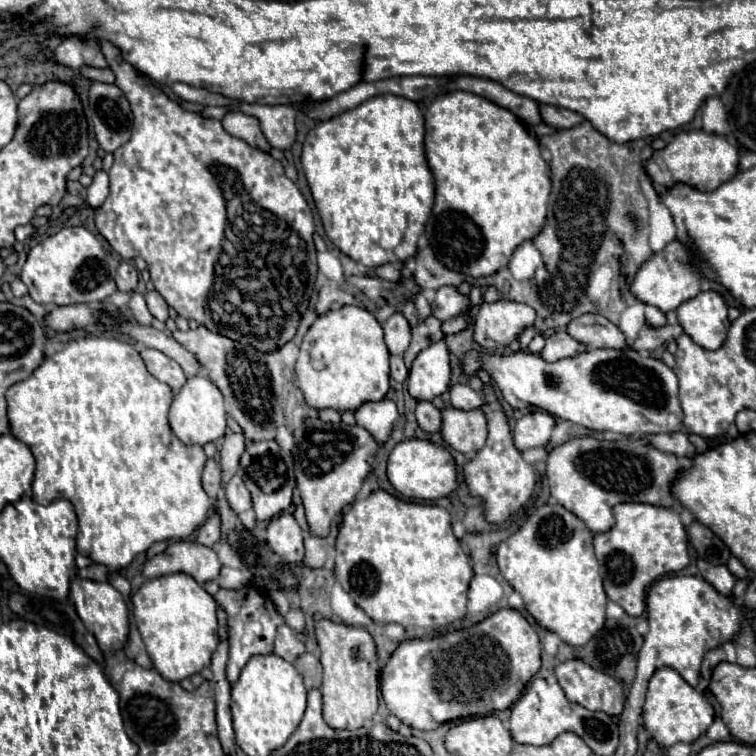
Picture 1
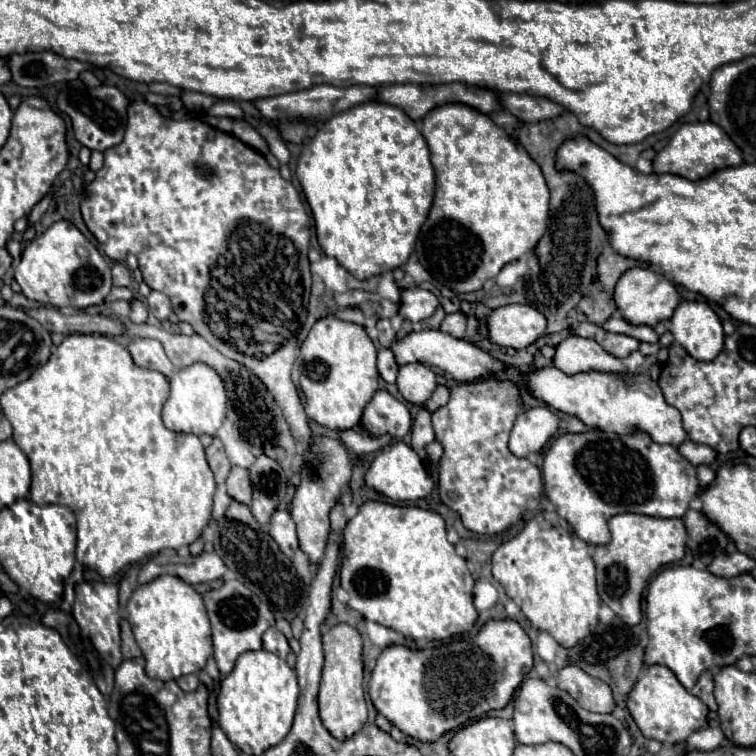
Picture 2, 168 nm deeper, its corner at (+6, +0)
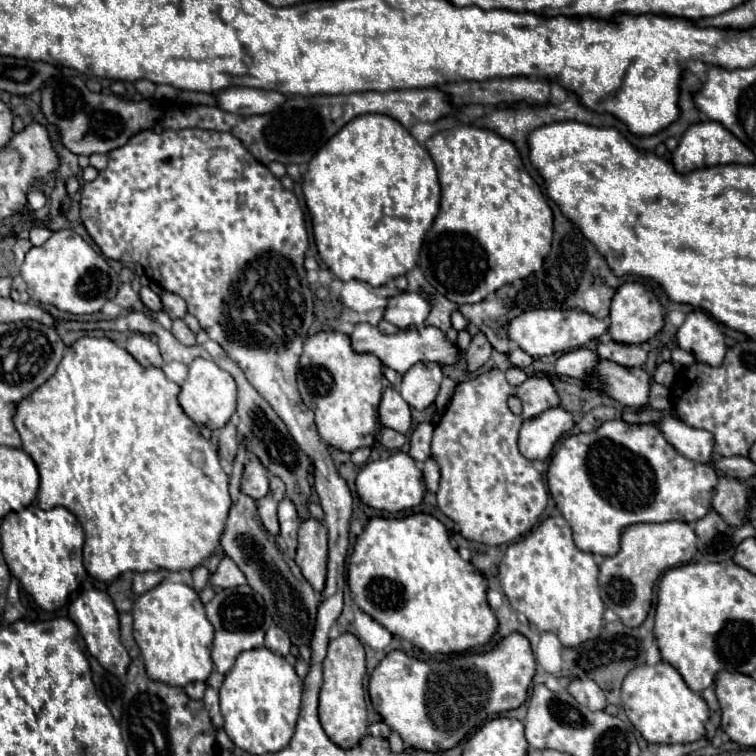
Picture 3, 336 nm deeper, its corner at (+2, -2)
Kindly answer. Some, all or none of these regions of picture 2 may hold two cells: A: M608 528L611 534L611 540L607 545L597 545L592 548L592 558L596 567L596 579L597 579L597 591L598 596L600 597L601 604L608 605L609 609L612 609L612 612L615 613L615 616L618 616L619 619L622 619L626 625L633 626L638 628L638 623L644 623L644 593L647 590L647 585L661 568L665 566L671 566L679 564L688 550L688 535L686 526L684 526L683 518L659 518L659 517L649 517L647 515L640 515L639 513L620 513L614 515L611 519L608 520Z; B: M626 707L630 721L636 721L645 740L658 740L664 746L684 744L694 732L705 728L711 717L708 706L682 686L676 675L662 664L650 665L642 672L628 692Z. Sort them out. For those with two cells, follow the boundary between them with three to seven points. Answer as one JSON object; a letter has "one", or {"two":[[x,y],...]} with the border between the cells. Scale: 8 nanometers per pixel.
{"A":"one","B":"one"}

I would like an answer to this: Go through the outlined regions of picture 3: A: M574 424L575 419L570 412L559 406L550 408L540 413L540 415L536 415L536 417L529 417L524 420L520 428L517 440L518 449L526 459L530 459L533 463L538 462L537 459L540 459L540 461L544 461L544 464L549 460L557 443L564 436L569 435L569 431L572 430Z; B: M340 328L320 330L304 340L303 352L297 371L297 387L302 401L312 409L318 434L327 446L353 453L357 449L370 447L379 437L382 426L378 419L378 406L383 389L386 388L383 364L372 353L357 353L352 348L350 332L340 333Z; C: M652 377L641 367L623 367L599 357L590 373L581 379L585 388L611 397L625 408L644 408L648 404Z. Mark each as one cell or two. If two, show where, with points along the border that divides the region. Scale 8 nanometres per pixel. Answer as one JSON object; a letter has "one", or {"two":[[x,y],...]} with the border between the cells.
{"A":"one","B":"one","C":"one"}

